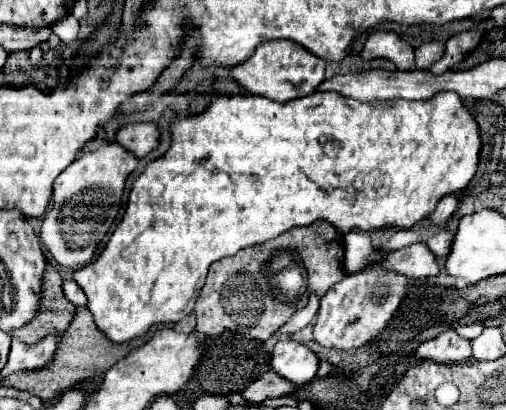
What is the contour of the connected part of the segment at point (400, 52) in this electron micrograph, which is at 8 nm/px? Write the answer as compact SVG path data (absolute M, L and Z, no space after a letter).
M386 30L372 32L364 42L360 58L362 60L386 58L392 60L398 70L416 70L414 48L408 46L396 32L386 32Z

